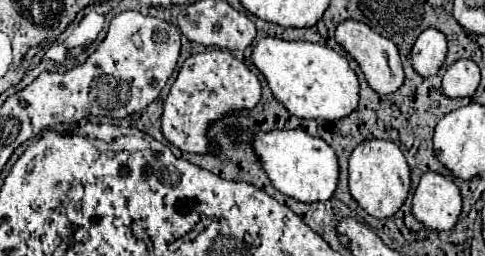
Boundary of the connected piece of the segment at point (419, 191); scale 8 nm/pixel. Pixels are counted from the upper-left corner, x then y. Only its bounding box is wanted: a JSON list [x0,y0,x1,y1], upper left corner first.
[412,174,462,230]

